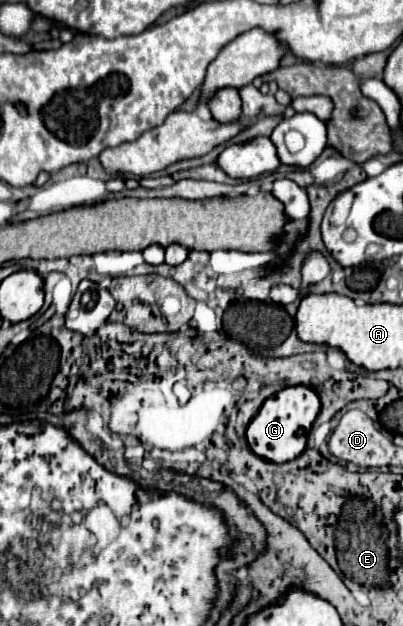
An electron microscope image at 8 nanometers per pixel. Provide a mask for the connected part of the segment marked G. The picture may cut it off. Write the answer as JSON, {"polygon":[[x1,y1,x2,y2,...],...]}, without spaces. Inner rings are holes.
{"polygon":[[306,385,284,387,282,391,278,391,270,399,266,399,264,405,260,407,258,415,252,419,252,423,246,431,250,449,258,457,272,461,272,463,286,463,286,461,296,459,306,449,306,435,308,435,314,419,318,417,320,405,322,403,320,403,320,397,316,395,316,391]]}

